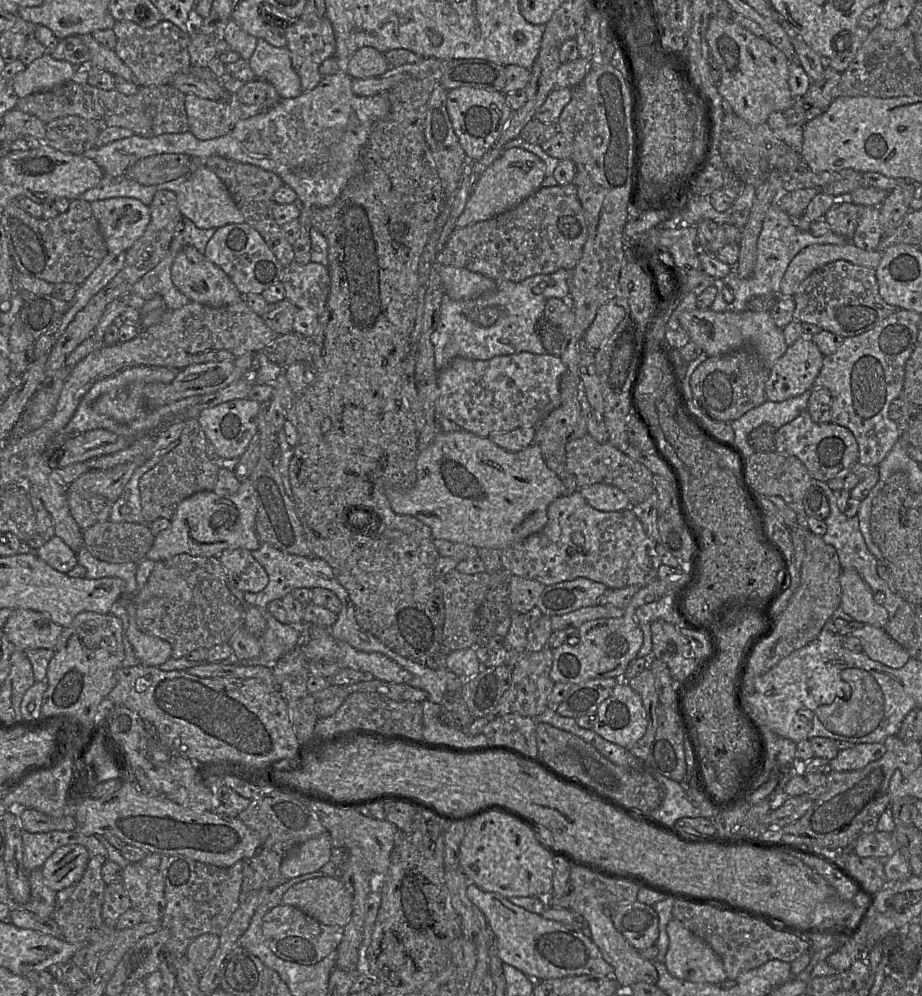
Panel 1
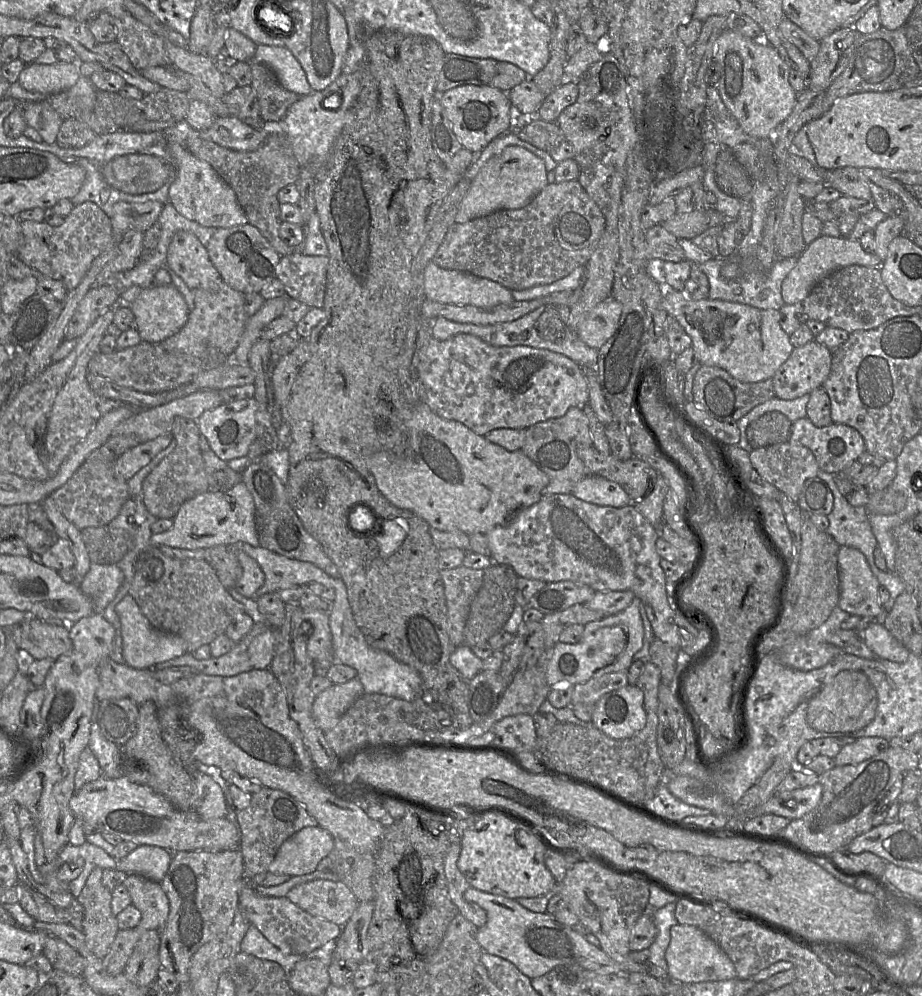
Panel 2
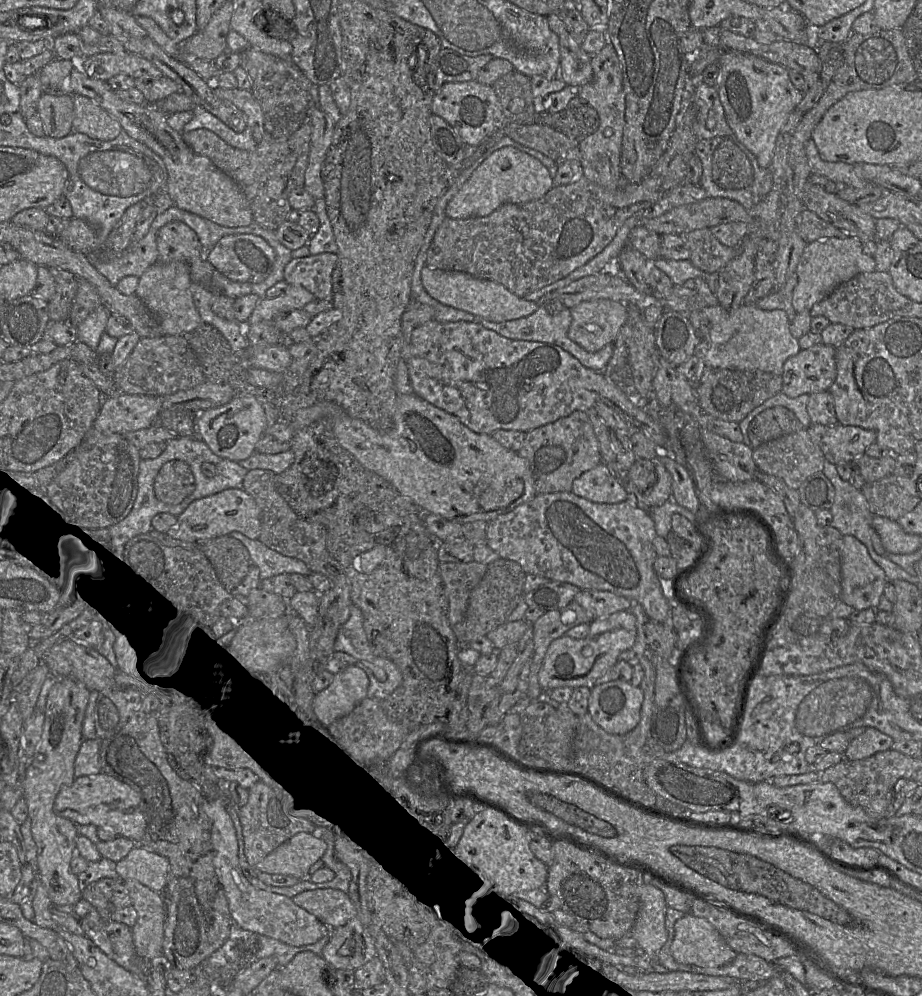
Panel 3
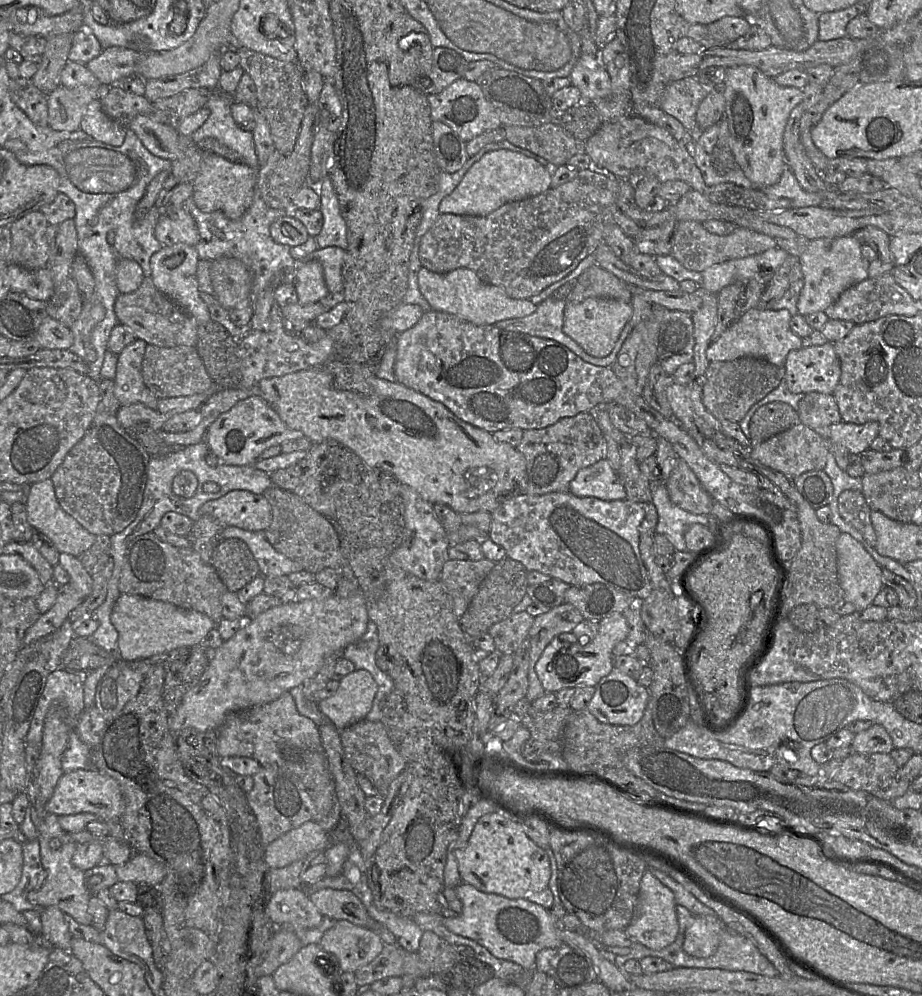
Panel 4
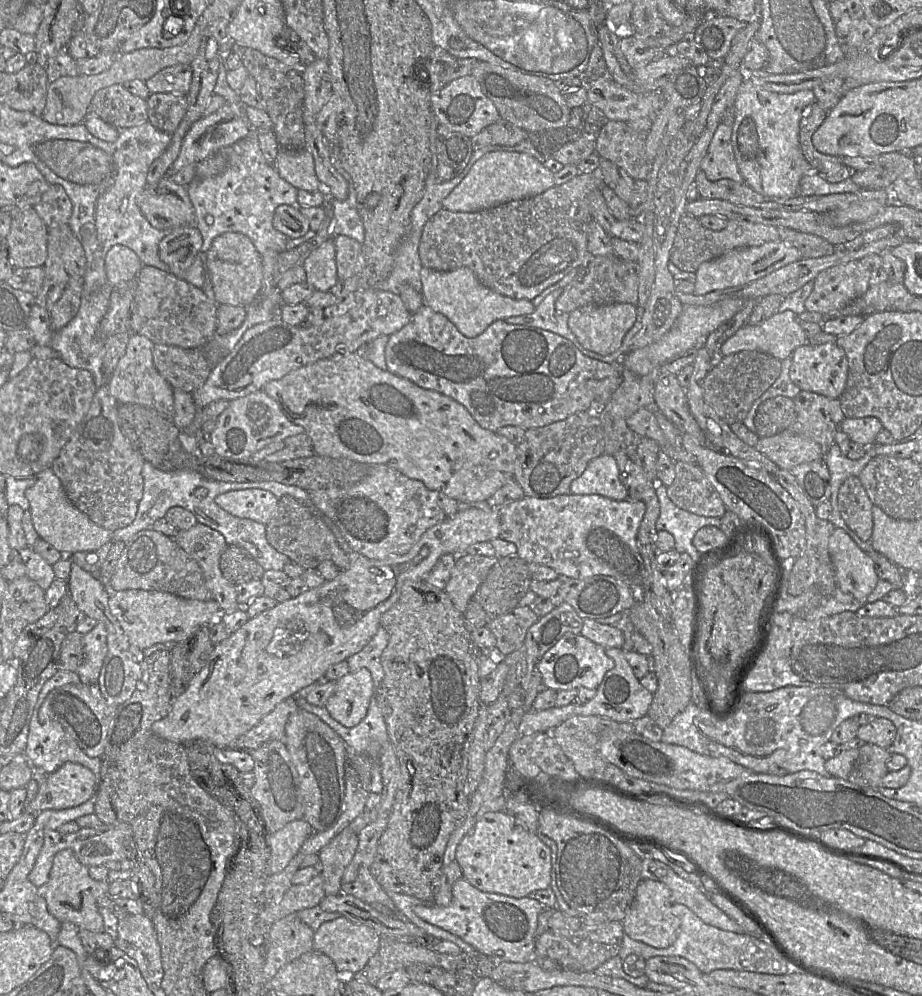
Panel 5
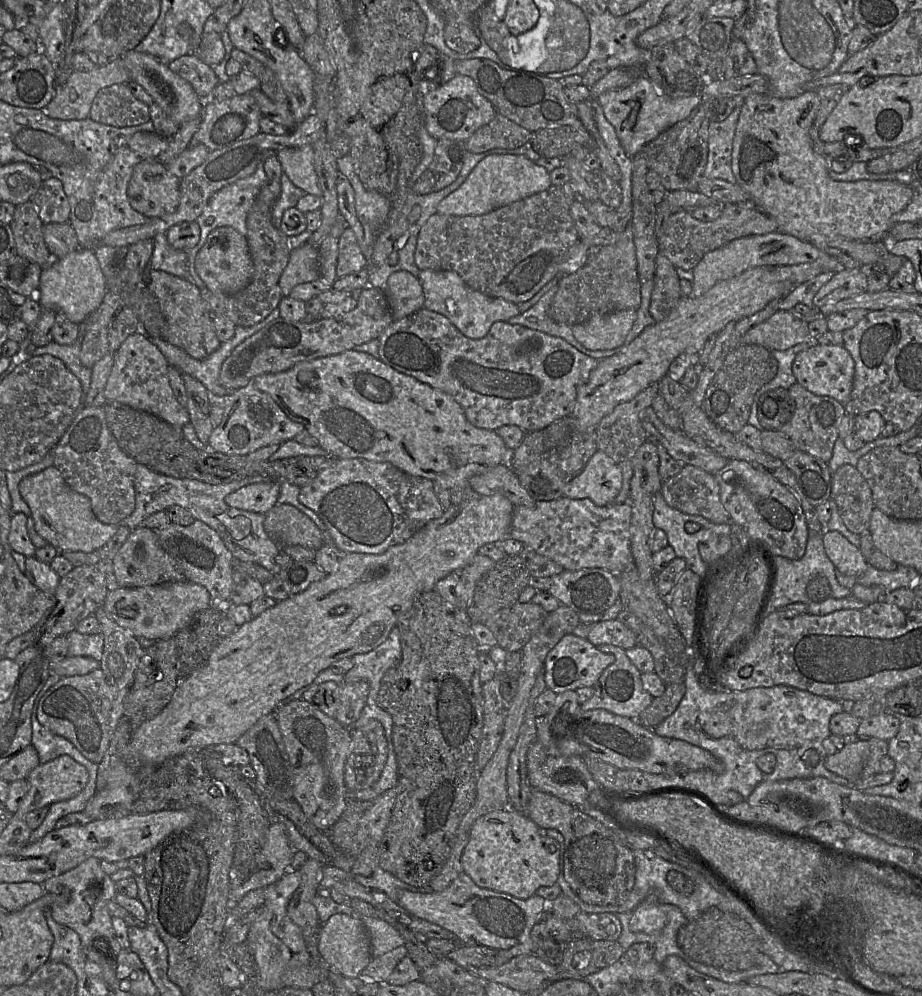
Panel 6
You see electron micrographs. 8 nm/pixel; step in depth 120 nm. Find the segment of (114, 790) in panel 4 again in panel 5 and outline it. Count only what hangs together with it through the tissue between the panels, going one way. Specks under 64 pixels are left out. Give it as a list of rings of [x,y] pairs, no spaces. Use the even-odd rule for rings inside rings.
[[[66,762],[55,772],[41,777],[29,811],[62,810],[79,806],[96,796],[98,777],[78,763]]]

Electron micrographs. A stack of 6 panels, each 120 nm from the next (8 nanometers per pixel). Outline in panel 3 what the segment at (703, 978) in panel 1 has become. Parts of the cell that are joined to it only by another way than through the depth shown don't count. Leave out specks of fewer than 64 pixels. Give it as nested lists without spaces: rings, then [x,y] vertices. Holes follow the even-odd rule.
[[[690,913],[674,925],[671,954],[680,964],[699,967],[720,967],[737,955],[708,920]]]

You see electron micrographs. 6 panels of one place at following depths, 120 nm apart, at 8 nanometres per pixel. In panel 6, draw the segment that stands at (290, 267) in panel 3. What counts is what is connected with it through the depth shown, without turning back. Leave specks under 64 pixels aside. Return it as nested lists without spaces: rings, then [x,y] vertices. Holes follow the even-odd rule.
[[[346,227],[339,239],[336,274],[344,277],[367,268],[369,260],[358,245],[356,234],[351,227]]]

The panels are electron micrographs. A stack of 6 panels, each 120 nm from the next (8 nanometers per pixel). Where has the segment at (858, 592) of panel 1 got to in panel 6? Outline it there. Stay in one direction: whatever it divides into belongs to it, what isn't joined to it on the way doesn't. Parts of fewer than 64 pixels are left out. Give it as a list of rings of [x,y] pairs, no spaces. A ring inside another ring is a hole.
[[[823,531],[823,544],[827,556],[841,573],[860,576],[869,566],[860,548],[838,531]]]

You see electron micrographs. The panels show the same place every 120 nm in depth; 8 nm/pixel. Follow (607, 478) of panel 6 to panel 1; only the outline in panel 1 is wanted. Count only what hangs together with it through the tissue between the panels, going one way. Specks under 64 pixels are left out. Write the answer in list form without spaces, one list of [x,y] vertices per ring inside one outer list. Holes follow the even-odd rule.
[[[595,483],[579,489],[588,504],[599,511],[619,511],[630,508],[630,501],[619,488]]]

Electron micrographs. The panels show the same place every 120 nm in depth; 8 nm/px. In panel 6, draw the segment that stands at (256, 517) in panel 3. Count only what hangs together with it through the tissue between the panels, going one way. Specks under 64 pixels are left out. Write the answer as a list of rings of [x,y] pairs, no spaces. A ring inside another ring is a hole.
[[[267,481],[243,486],[225,497],[227,505],[246,510],[266,514],[276,505],[280,494],[280,483]]]

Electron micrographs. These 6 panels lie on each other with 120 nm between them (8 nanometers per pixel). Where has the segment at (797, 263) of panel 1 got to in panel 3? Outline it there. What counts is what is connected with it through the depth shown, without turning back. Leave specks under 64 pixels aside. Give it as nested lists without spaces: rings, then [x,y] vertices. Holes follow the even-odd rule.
[[[831,237],[808,243],[795,271],[798,282],[793,290],[792,306],[796,312],[810,311],[842,283],[858,274],[873,271],[875,260],[862,252],[862,241],[856,237]]]

